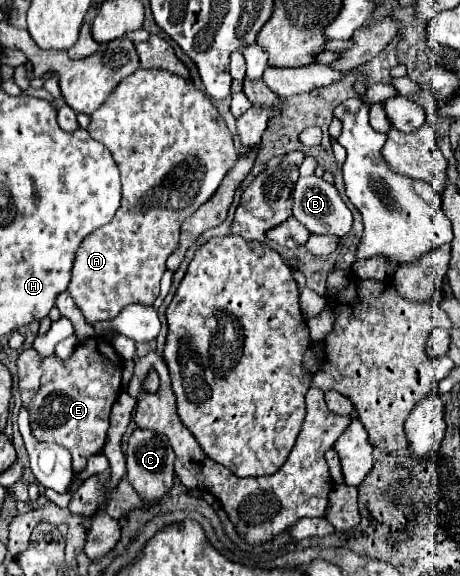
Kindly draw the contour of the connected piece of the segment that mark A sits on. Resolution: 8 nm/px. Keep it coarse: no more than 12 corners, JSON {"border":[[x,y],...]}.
{"border":[[140,68],[86,130],[122,178],[78,246],[84,318],[154,304],[236,164],[192,82]]}

